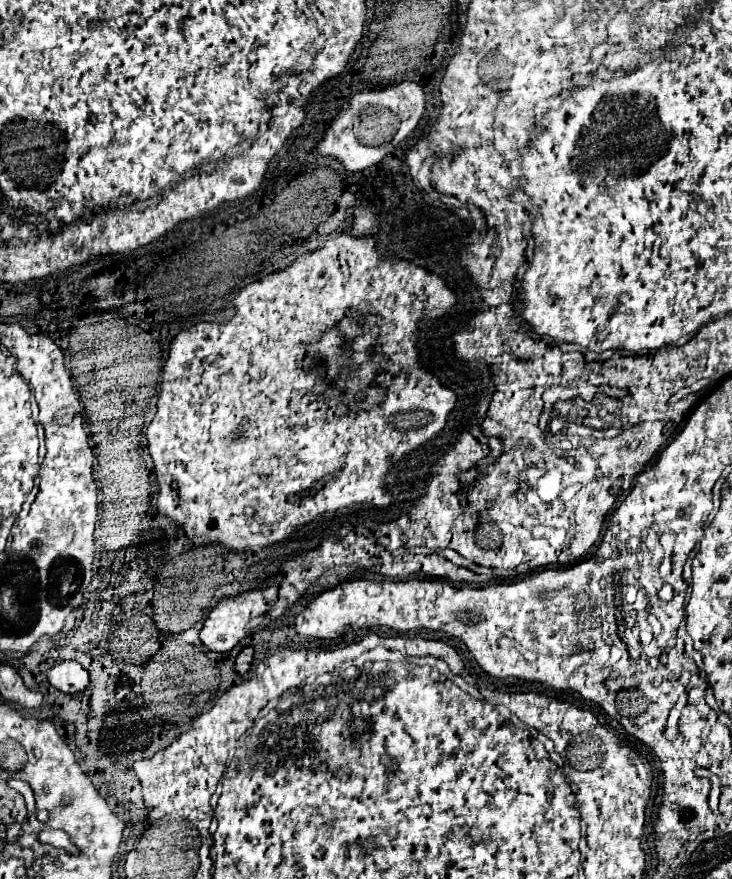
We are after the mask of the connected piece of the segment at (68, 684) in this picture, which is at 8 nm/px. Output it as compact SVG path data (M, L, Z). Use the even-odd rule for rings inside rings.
M64 661L48 671L48 681L64 693L80 693L90 685L90 675L76 661Z

